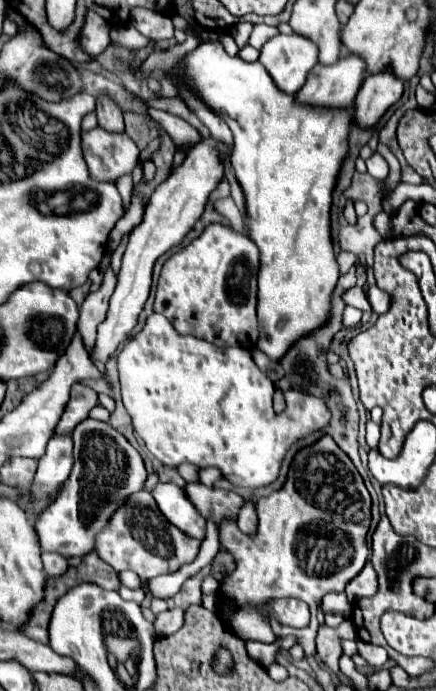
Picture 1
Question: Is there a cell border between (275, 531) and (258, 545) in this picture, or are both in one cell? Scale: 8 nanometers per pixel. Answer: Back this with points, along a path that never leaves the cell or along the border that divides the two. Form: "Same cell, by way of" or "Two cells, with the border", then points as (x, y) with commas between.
Same cell, by way of (264, 537)

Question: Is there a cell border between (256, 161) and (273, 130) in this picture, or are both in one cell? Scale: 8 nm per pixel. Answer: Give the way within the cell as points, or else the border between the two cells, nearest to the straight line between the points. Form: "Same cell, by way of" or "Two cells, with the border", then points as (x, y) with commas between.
Same cell, by way of (270, 148)

